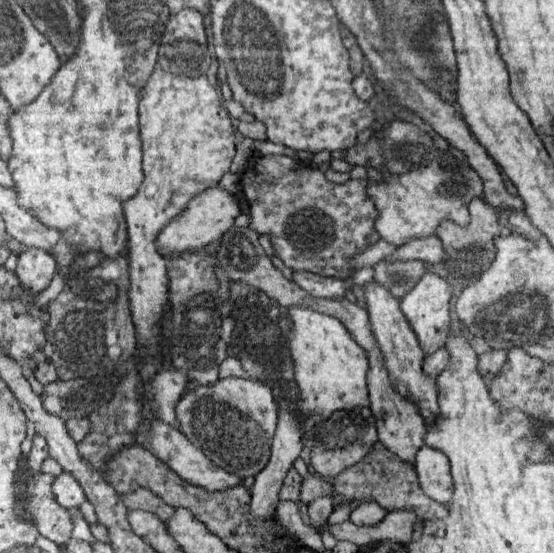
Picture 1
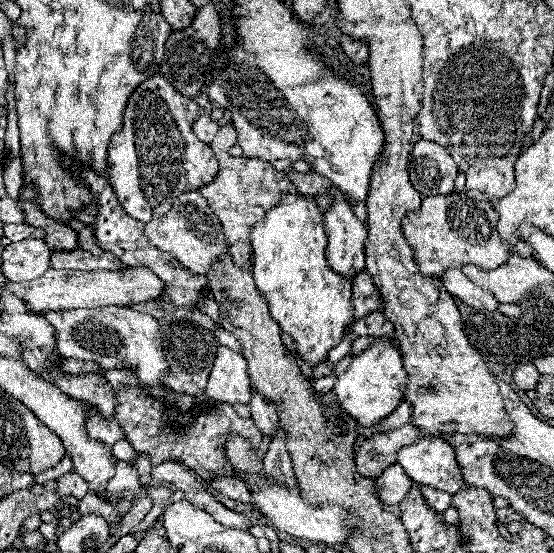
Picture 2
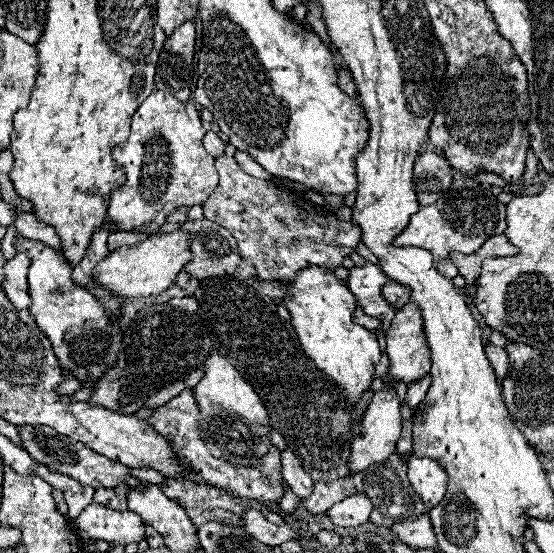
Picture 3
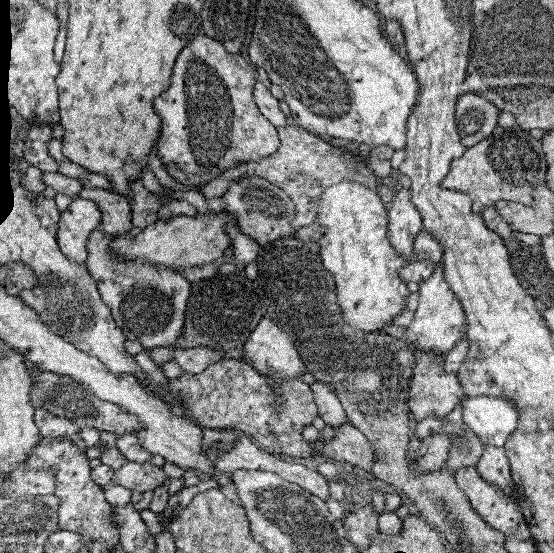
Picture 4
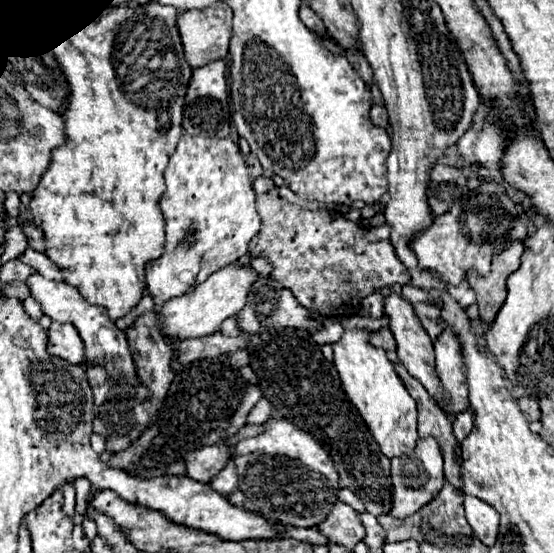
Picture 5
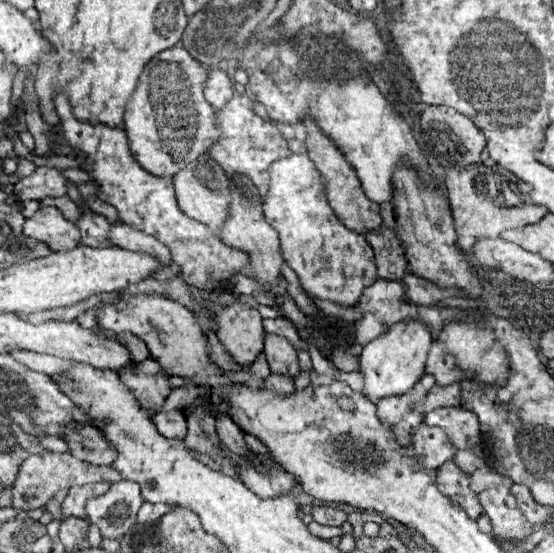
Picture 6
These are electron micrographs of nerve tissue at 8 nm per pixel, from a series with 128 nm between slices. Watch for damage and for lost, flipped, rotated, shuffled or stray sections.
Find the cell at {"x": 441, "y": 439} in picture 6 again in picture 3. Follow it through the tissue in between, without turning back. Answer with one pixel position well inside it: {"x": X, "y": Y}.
{"x": 356, "y": 511}

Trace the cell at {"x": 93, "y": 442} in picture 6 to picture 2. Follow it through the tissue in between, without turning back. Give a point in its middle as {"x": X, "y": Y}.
{"x": 72, "y": 486}

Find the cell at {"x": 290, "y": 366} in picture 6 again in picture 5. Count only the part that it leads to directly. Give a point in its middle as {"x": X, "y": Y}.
{"x": 375, "y": 536}

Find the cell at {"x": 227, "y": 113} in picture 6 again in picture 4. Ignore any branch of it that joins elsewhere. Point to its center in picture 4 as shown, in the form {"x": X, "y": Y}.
{"x": 310, "y": 164}

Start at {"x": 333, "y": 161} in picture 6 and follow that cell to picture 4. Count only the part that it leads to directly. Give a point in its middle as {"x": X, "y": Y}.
{"x": 405, "y": 224}

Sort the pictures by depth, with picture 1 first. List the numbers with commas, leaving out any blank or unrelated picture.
1, 5, 3, 4, 2, 6

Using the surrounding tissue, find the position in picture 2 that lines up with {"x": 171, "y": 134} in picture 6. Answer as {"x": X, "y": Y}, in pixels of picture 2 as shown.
{"x": 150, "y": 159}

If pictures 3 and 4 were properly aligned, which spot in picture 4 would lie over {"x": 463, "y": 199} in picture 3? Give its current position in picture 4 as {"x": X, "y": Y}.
{"x": 501, "y": 138}

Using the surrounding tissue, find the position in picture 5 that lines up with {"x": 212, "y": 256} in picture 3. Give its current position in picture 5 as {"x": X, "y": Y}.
{"x": 254, "y": 304}

